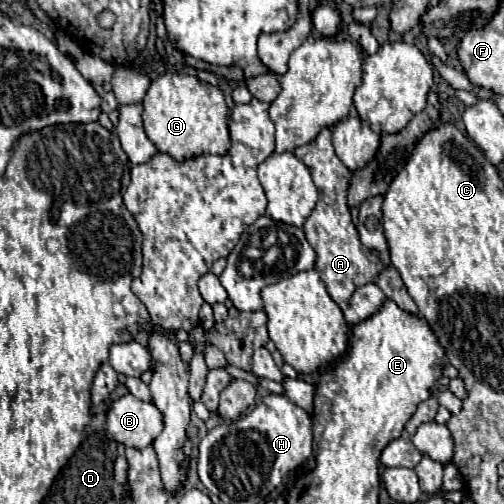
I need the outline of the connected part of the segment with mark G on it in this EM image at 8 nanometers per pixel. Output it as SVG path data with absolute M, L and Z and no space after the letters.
M166 70L152 80L144 96L144 130L160 152L170 154L176 160L184 160L198 154L226 154L230 148L228 136L228 106L220 88L200 80L194 74L182 74Z

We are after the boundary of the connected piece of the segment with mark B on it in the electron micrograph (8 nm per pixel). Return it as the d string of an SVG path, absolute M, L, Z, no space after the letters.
M130 394L112 400L106 410L104 434L122 446L146 448L162 432L162 414L152 402L142 402Z

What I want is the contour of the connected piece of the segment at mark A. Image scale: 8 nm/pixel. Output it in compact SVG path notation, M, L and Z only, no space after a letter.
M324 128L316 140L296 148L292 154L308 166L318 188L318 202L308 220L304 222L306 240L318 254L314 268L318 270L322 282L326 284L326 290L332 296L332 300L344 310L350 304L352 292L362 284L374 282L378 272L382 272L384 264L374 252L370 252L358 240L358 232L352 224L350 210L346 206L346 184L350 180L350 170L334 154L334 148L330 144L330 130Z

